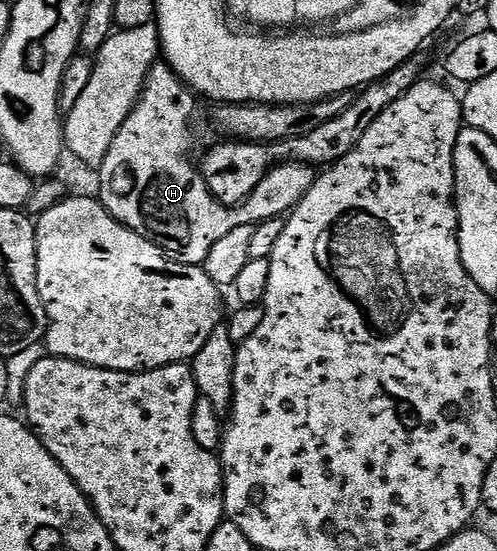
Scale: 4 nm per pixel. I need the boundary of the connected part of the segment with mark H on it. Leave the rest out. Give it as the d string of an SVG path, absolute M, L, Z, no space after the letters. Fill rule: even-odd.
M155 65L149 70L149 76L145 78L145 87L141 90L141 98L133 106L127 121L123 121L119 133L115 133L115 141L111 141L111 149L107 149L107 157L99 168L99 198L106 209L121 223L127 224L132 231L139 231L160 243L170 255L180 257L186 263L201 265L211 253L211 245L215 245L219 237L227 237L227 233L239 227L256 225L265 219L275 219L292 212L311 189L315 171L310 164L300 161L282 162L266 173L263 181L259 181L259 185L246 202L236 206L220 203L205 184L198 164L194 160L193 163L189 160L189 150L193 147L193 131L189 126L193 123L197 102L199 99L193 88L168 65Z

